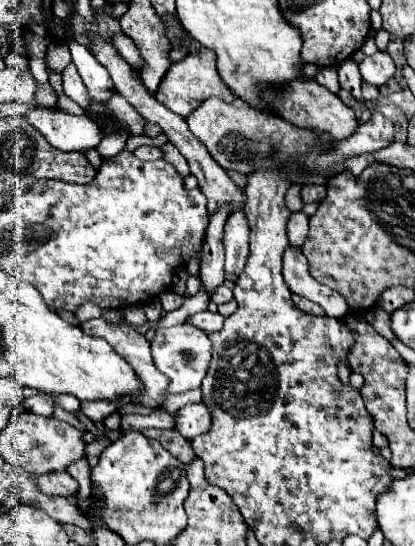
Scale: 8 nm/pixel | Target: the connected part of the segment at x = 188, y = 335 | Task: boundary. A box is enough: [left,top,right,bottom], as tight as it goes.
[152,322,212,396]

